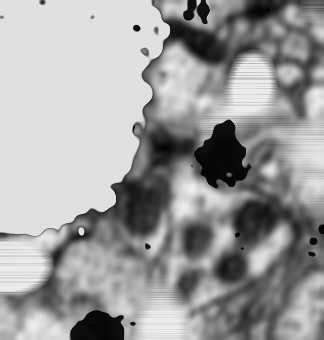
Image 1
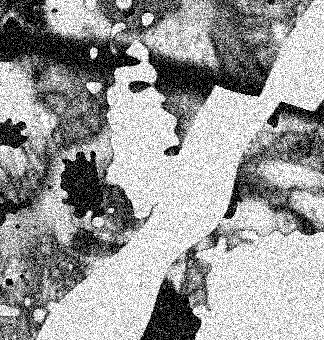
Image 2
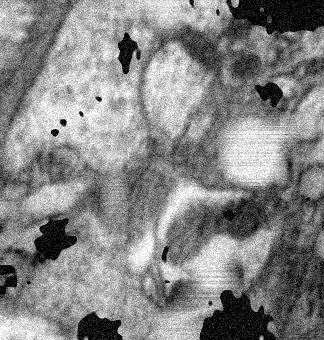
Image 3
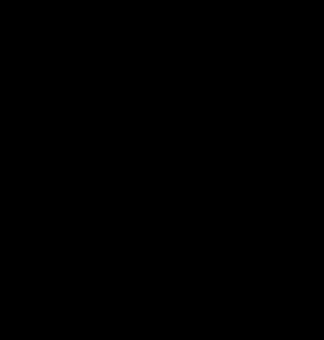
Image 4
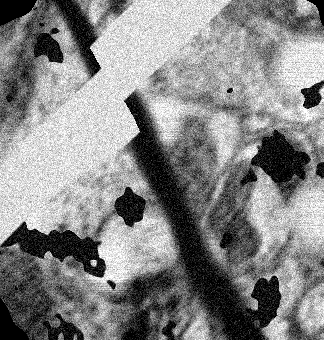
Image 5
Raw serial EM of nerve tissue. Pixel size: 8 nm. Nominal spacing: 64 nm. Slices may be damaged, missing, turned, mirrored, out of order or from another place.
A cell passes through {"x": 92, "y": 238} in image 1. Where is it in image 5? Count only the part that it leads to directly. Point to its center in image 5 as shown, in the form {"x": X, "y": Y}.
{"x": 258, "y": 62}

